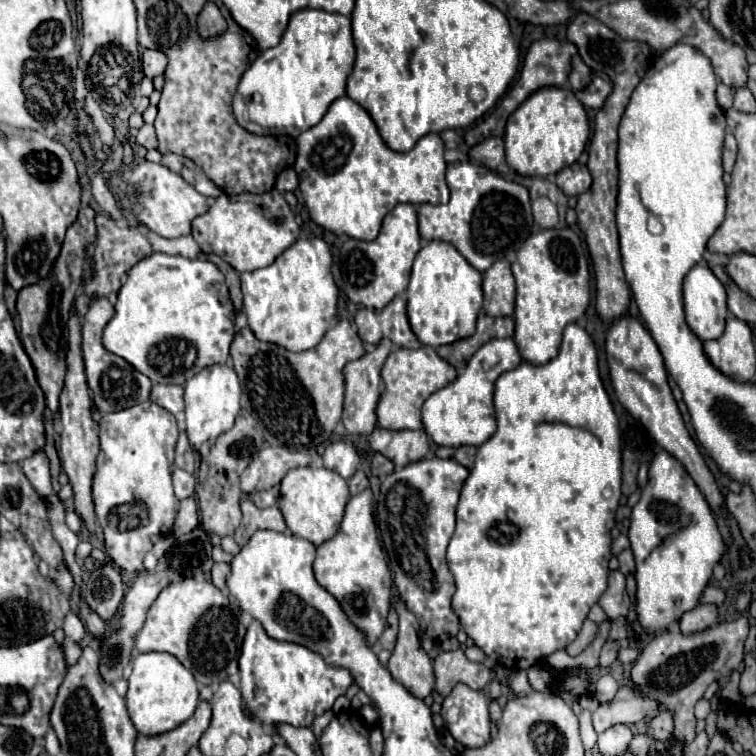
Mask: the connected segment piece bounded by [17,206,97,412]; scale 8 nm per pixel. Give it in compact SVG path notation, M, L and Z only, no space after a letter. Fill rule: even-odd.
M81 208L77 220L67 228L59 258L55 260L55 266L51 266L51 274L43 278L43 282L37 282L35 286L25 286L19 290L17 298L17 312L19 312L19 324L21 324L21 342L25 346L25 352L29 354L35 374L39 380L39 386L45 392L47 406L51 412L57 412L59 408L59 394L63 388L65 378L65 354L67 354L67 318L71 304L75 300L77 290L83 282L83 264L85 264L85 246L95 242L95 212L93 208Z

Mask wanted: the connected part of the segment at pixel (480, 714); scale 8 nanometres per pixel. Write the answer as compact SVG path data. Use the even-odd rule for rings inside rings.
M457 684L451 694L444 698L441 715L446 729L463 746L481 748L489 742L489 700L483 692Z

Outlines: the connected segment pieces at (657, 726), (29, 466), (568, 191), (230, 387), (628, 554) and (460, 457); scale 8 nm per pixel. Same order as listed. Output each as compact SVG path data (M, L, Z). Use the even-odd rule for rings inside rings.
M661 712L657 718L653 718L649 722L649 736L655 738L655 740L671 740L673 736L673 718L671 718L671 712Z
M43 450L35 452L31 458L25 458L25 460L21 462L21 468L23 468L25 476L29 478L29 482L33 484L33 488L35 488L43 498L53 494L49 460L47 460L47 456L45 456Z
M575 162L557 174L557 186L565 196L579 196L591 188L591 174L587 166Z
M215 364L203 368L185 384L185 418L187 418L187 436L191 446L203 456L213 446L215 438L227 432L237 414L239 414L239 400L241 400L241 386L239 378L233 368L225 364Z
M627 548L627 550L623 550L621 554L619 554L619 564L621 564L621 572L623 574L633 574L635 572L635 560L633 560L633 552L631 552L631 548Z
M459 446L457 450L455 450L455 460L459 462L459 464L463 464L467 470L471 470L473 468L473 462L475 462L475 452L477 452L477 448L475 446Z

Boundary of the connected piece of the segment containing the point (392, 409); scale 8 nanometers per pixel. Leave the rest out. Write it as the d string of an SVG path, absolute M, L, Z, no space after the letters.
M423 346L417 349L395 348L387 358L381 376L385 382L385 394L381 396L377 406L379 426L387 430L421 430L421 406L425 398L453 382L457 378L457 372L431 346Z

